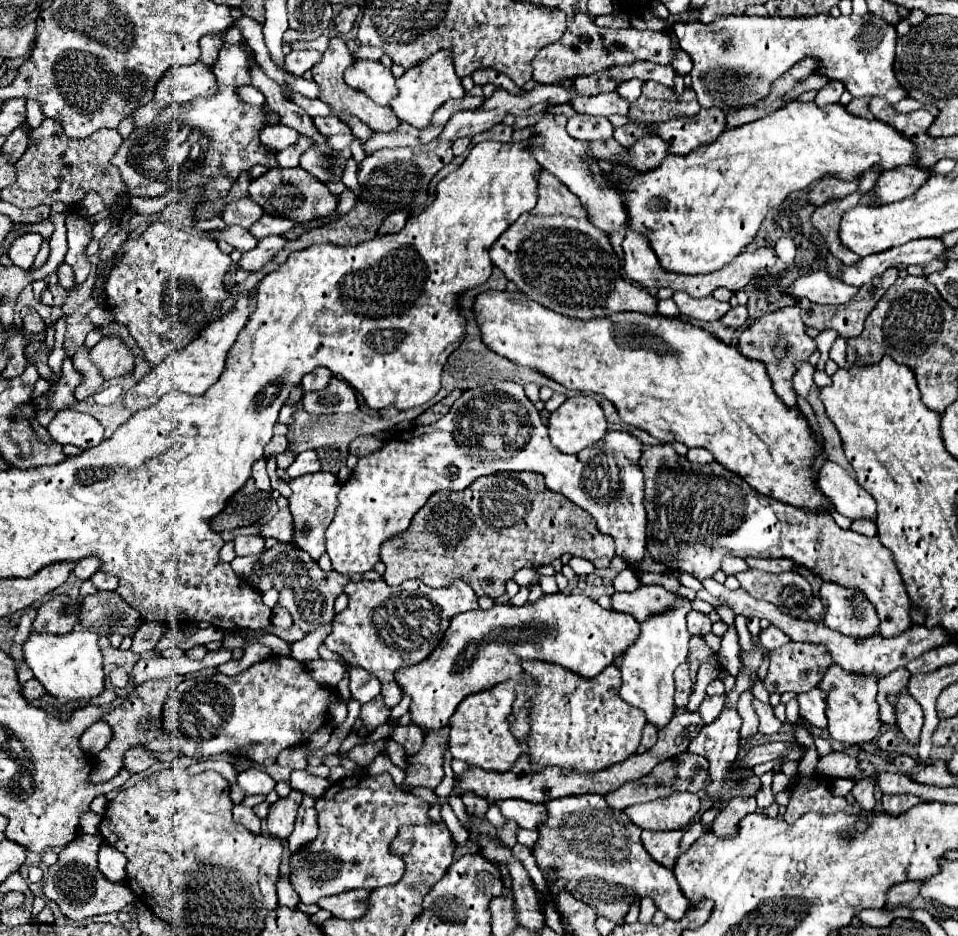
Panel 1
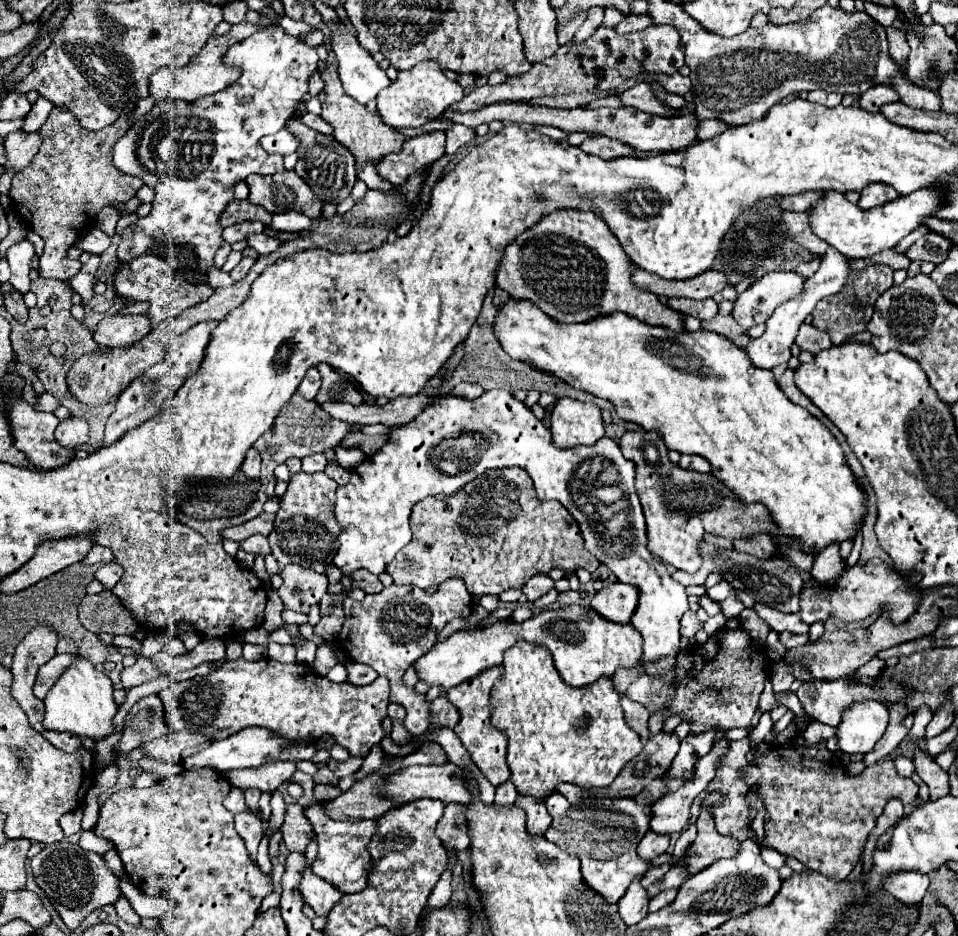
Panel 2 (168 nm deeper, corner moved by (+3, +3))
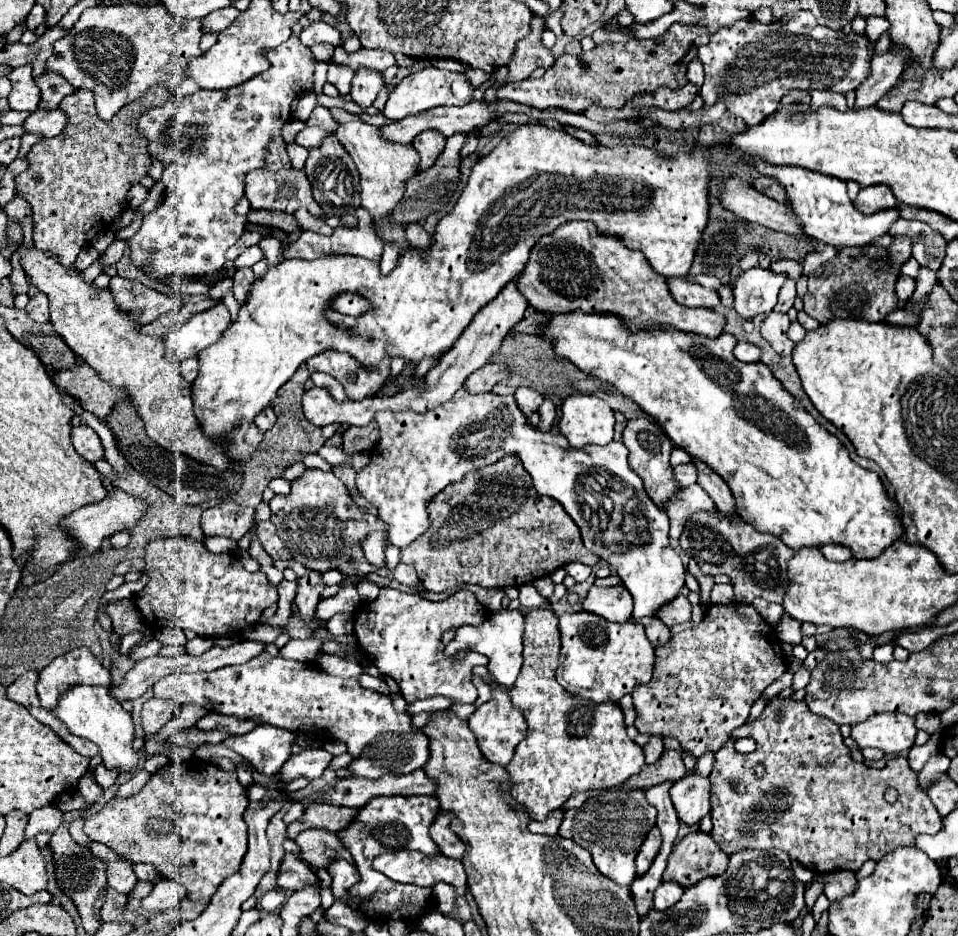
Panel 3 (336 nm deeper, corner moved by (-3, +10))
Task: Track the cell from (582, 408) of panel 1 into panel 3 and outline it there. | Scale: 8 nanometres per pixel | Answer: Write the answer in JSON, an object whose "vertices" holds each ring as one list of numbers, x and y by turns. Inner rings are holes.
{"vertices":[[576,392,562,404,560,430,574,450,586,444,604,446,614,436,614,412,602,398]]}

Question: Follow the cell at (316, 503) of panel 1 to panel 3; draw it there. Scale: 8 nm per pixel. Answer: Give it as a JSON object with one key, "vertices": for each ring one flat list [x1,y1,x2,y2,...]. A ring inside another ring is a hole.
{"vertices":[[306,468,302,476,292,480,292,490,288,496,274,496,270,500,270,522,278,528,278,536,286,544,286,548,294,554,294,560,302,562,306,568,328,572,338,570,344,578,348,576,368,576,372,572,390,576,402,584,416,584,418,578,412,566,398,564,394,570,386,566,374,566,366,562,362,548,358,542,366,538,366,534,374,530,386,530,386,524,378,516,362,514,360,506,352,500,346,486,328,472],[316,508,316,510,312,510]]}

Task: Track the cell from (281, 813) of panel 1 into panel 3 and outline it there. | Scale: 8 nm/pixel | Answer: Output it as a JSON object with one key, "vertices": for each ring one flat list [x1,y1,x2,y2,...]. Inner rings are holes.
{"vertices":[[304,830,302,834,296,836,296,844,302,850,302,858,316,868,328,868,334,858,344,858,352,860,352,854,340,844,338,836,334,832,326,830]]}

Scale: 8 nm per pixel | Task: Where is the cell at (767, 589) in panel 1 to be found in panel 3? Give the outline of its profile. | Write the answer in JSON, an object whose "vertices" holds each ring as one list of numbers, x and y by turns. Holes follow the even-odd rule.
{"vertices":[[696,512,684,524,680,548,696,560,704,574,730,576,736,602,750,604,754,598,764,598,768,602,782,604,784,592,788,588,786,568,788,560,794,556,794,550,780,542,780,538,774,538,774,534,754,530,740,516,726,518,722,512]]}

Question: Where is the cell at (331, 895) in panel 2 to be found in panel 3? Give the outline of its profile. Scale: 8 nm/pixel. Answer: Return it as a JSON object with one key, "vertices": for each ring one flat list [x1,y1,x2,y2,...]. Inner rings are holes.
{"vertices":[[284,854,278,870,278,886,286,890,302,890,316,882,316,874,294,854]]}

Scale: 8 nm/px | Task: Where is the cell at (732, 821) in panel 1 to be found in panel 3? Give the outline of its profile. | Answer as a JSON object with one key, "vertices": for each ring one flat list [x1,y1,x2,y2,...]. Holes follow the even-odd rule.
{"vertices":[[694,830,674,846,662,880,678,882,682,888,690,888,706,876,724,874,726,866,728,854,718,848,710,834]]}

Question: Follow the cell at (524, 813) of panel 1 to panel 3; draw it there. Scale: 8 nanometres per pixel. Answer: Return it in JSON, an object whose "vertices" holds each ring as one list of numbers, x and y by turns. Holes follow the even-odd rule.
{"vertices":[[554,810,554,812,548,814,548,818,544,822,530,820,528,828,530,828,530,832,536,832,536,834,550,834,550,836,554,836,558,832,558,828,560,828,562,818,564,818,564,812,562,810]]}

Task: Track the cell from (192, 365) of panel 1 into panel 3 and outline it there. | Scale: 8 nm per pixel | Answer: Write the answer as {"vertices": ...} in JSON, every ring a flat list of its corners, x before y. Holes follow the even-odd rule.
{"vertices":[[216,304,204,312,194,314,188,322,176,326,166,336,166,354,176,362,196,356,206,346,218,342,232,318,224,304]]}

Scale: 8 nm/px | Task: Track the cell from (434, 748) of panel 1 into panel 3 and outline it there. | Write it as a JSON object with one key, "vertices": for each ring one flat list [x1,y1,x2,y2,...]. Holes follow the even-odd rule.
{"vertices":[[310,804,304,816,286,828,286,838,296,838,306,828,322,828,322,830,342,830,350,824,358,810,356,808,338,808,326,804]]}

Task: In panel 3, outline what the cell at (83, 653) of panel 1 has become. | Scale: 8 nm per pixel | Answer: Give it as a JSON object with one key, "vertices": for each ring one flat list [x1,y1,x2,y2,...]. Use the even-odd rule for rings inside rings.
{"vertices":[[74,686,62,694,52,714,58,716,74,736,86,738,100,748,102,764,106,766,106,770,116,770,118,774,130,774,132,770,136,770,140,758,138,758,138,752,132,748,134,722,132,722,132,716,124,712,120,702,116,702,110,696,110,688]]}

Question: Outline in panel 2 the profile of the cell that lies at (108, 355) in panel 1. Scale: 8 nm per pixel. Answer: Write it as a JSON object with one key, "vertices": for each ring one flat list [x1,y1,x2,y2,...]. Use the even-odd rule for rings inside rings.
{"vertices":[[110,315,94,331,100,349,126,349,144,339,150,331,146,315]]}

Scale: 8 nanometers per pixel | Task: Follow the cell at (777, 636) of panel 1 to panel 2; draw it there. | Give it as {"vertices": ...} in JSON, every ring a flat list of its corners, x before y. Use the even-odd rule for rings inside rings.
{"vertices":[[784,631,784,633,778,635,778,639,780,639,780,643,782,643,786,649,792,649,792,647,804,645,804,643,808,641,808,635,792,635,792,633]]}

